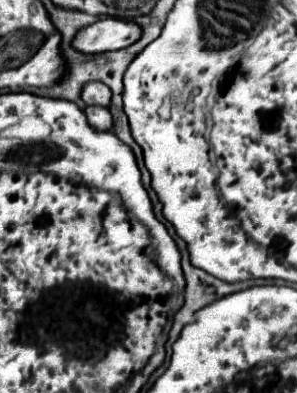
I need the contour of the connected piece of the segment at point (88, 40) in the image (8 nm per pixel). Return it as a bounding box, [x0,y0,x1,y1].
[72,17,140,53]

